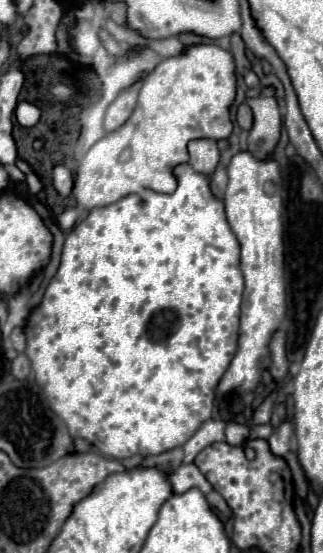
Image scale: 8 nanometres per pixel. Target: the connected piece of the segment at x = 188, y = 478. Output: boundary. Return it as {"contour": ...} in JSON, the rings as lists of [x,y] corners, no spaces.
{"contour":[[[181,464],[171,476],[171,486],[173,492],[187,492],[189,488],[201,488],[201,492],[209,494],[213,490],[195,464]]]}

